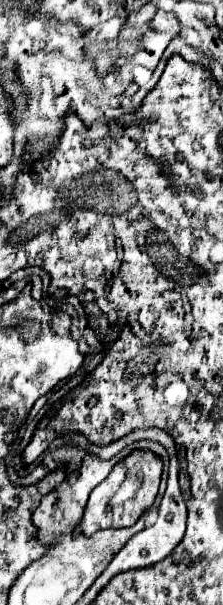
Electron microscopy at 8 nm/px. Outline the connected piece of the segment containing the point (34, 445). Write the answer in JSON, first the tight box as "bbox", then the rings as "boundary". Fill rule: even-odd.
{"bbox":[23,432,45,464],"boundary":[[[35,432],[35,436],[33,436],[33,440],[29,442],[29,446],[25,448],[25,452],[23,452],[23,458],[25,458],[25,464],[31,464],[43,450],[45,450],[45,444],[39,444],[37,442],[37,438],[41,438],[41,434],[37,436],[37,432]],[[43,446],[43,448],[41,448]]]}

